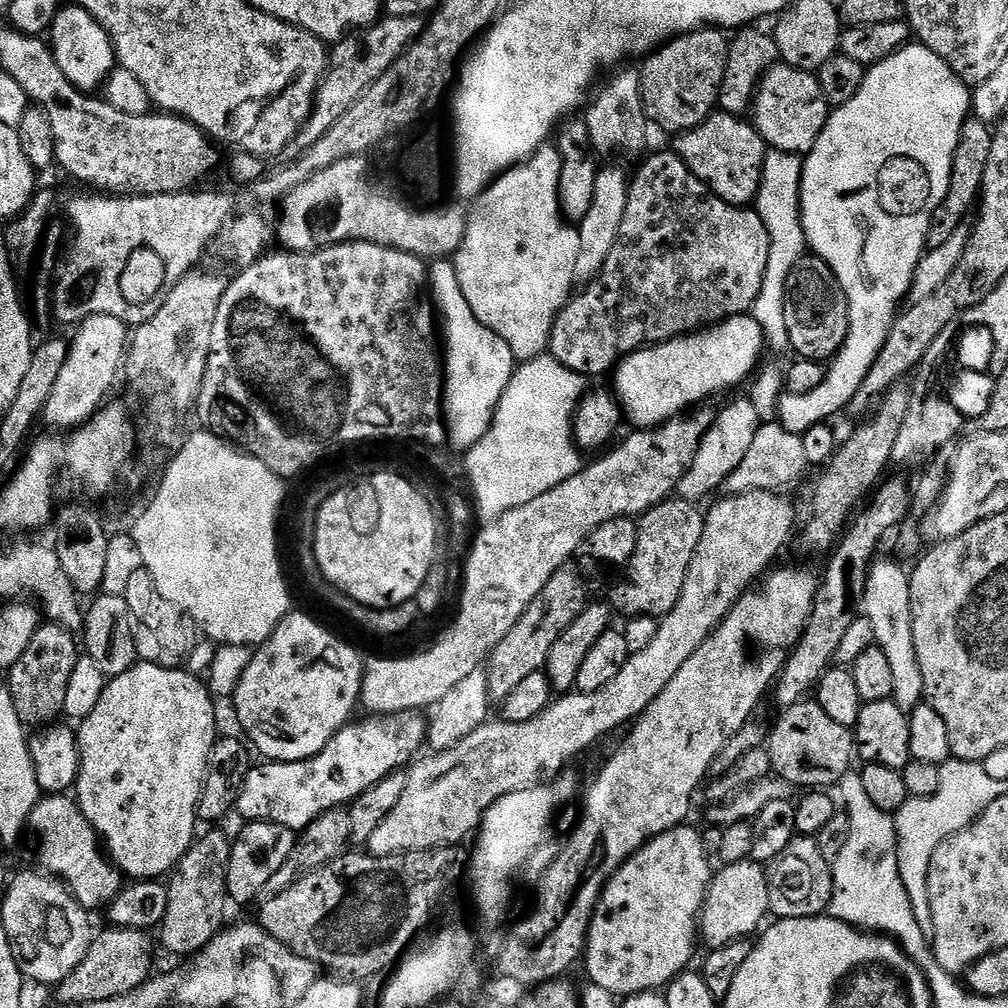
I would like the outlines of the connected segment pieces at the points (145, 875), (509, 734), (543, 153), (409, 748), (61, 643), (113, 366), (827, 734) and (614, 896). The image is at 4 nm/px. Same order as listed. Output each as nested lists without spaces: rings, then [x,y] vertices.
[[[138,662],[133,668],[123,672],[121,676],[113,676],[107,681],[97,706],[90,711],[88,717],[79,721],[78,724],[80,771],[74,785],[74,799],[80,805],[82,814],[88,819],[96,835],[100,837],[112,863],[120,869],[125,877],[132,876],[128,878],[133,881],[167,877],[180,863],[180,859],[187,854],[198,836],[196,807],[202,794],[204,775],[208,773],[208,759],[218,739],[216,708],[212,705],[214,697],[209,691],[207,683],[203,679],[200,681],[198,677],[191,676],[188,672],[180,671],[179,667],[164,668],[162,665],[154,663]]]
[[[754,489],[752,492],[738,493],[736,495],[724,494],[724,497],[722,497],[712,509],[707,509],[704,518],[702,538],[698,542],[698,550],[694,550],[694,554],[690,558],[690,566],[686,570],[686,582],[682,582],[682,594],[678,598],[674,610],[670,610],[666,613],[659,623],[657,623],[654,638],[645,648],[631,653],[626,662],[626,666],[622,666],[622,670],[618,670],[617,676],[615,676],[611,682],[606,682],[606,686],[602,686],[602,690],[594,690],[593,692],[573,691],[571,694],[561,695],[559,698],[553,699],[548,708],[542,710],[542,714],[538,714],[538,718],[530,718],[530,722],[510,722],[503,718],[497,718],[497,720],[494,721],[495,719],[493,719],[491,722],[485,722],[482,726],[478,726],[478,730],[466,734],[466,738],[462,738],[462,742],[458,742],[453,748],[447,748],[444,752],[432,752],[428,754],[425,760],[417,759],[415,763],[407,769],[406,791],[403,792],[401,800],[398,801],[398,806],[394,806],[394,810],[390,810],[389,816],[383,820],[382,826],[378,826],[378,830],[374,830],[374,834],[370,834],[366,845],[367,851],[373,856],[399,856],[406,852],[417,852],[418,850],[460,846],[460,843],[462,843],[468,835],[471,837],[473,833],[479,829],[480,821],[484,818],[484,812],[490,810],[490,806],[494,806],[494,802],[498,802],[498,798],[506,798],[506,794],[510,794],[511,792],[520,793],[522,790],[541,783],[545,778],[555,778],[561,775],[561,773],[565,771],[564,764],[570,763],[579,752],[586,751],[591,744],[598,743],[603,736],[610,735],[615,728],[620,728],[623,724],[625,724],[625,726],[631,725],[636,717],[643,714],[646,710],[646,706],[650,706],[650,702],[654,702],[654,698],[658,698],[658,694],[662,694],[662,690],[666,690],[666,685],[670,682],[670,678],[674,678],[674,674],[678,674],[678,670],[682,670],[682,665],[686,662],[686,658],[690,658],[690,654],[694,654],[694,650],[698,650],[698,646],[702,646],[702,642],[704,642],[710,633],[712,633],[713,629],[724,620],[724,616],[734,607],[737,600],[739,600],[745,592],[749,591],[749,589],[753,587],[753,584],[773,565],[774,561],[772,561],[772,559],[783,550],[784,543],[792,536],[792,523],[794,523],[795,520],[796,512],[792,509],[791,502],[784,497],[784,494],[777,494],[775,491],[768,491],[766,489]]]
[[[541,146],[475,197],[476,205],[467,213],[466,234],[454,257],[466,302],[520,362],[545,355],[556,315],[577,283],[580,230],[567,224],[560,202],[564,157],[548,147]]]
[[[401,712],[399,716],[382,716],[360,721],[357,719],[340,728],[338,734],[330,738],[328,745],[317,756],[298,762],[260,762],[257,768],[256,765],[249,767],[244,785],[236,796],[235,815],[240,815],[241,821],[244,822],[264,820],[268,824],[286,826],[297,834],[303,832],[324,812],[340,810],[351,805],[353,800],[370,790],[372,784],[376,784],[392,772],[401,771],[417,755],[415,752],[420,747],[425,747],[426,720],[422,717],[420,712]]]
[[[43,623],[23,651],[22,658],[9,669],[8,689],[19,720],[26,726],[46,726],[63,715],[68,683],[80,657],[80,648],[73,636],[69,629],[60,624]]]
[[[92,315],[81,321],[73,332],[66,360],[41,412],[43,422],[54,430],[80,427],[103,407],[116,376],[119,377],[130,338],[128,326],[113,315]]]
[[[815,702],[795,704],[783,709],[779,715],[780,721],[771,725],[766,741],[772,772],[801,790],[828,790],[831,784],[832,787],[839,785],[842,777],[853,767],[853,729],[838,726],[838,722],[834,722],[834,718],[830,718],[830,714]]]
[[[681,826],[670,830],[666,834],[656,836],[646,846],[639,848],[626,863],[620,867],[608,879],[608,885],[604,888],[604,893],[600,895],[600,900],[596,903],[596,909],[592,915],[592,921],[588,927],[588,941],[584,945],[584,954],[582,957],[582,968],[588,971],[588,980],[598,985],[602,990],[611,992],[617,998],[632,996],[638,992],[655,992],[657,990],[667,989],[668,985],[689,967],[692,960],[692,951],[698,948],[698,921],[700,918],[700,907],[704,904],[704,895],[708,893],[708,885],[712,882],[714,867],[708,861],[708,852],[704,849],[705,837],[700,837],[694,829],[689,826]]]

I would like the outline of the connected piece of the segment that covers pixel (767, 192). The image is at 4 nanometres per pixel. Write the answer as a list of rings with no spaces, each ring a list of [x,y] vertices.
[[[769,151],[764,159],[762,182],[756,191],[754,211],[760,215],[766,230],[770,234],[770,258],[764,271],[764,281],[760,293],[756,295],[756,305],[751,316],[760,324],[766,334],[783,334],[786,330],[784,321],[784,283],[806,252],[804,227],[800,221],[800,183],[804,173],[804,161],[797,153]]]

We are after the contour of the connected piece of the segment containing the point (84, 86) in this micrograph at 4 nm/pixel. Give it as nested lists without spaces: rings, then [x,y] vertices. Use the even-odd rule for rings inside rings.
[[[73,6],[73,8],[61,7],[52,23],[51,36],[52,53],[56,55],[56,61],[62,70],[62,74],[66,74],[66,78],[70,78],[74,87],[81,90],[99,89],[108,77],[116,71],[118,67],[116,48],[112,45],[108,32],[85,8],[79,6]]]

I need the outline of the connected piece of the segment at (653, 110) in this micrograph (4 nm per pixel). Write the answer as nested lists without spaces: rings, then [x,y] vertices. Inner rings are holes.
[[[712,26],[673,36],[647,57],[639,69],[644,113],[649,121],[679,134],[696,128],[712,115],[720,103],[722,80],[728,65],[729,37]],[[725,36],[725,37],[724,37]]]

